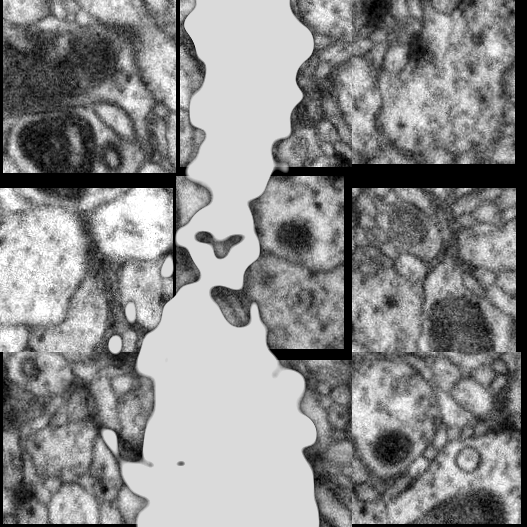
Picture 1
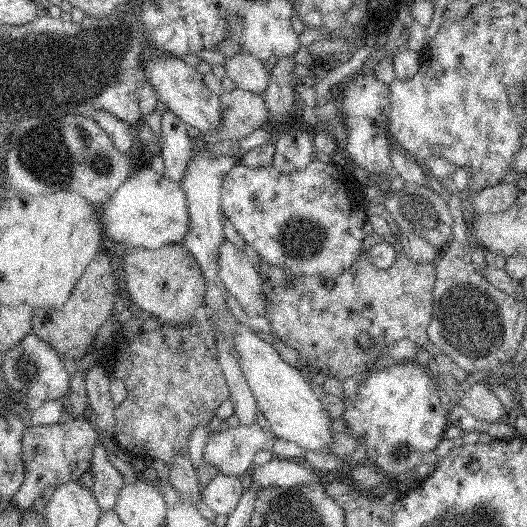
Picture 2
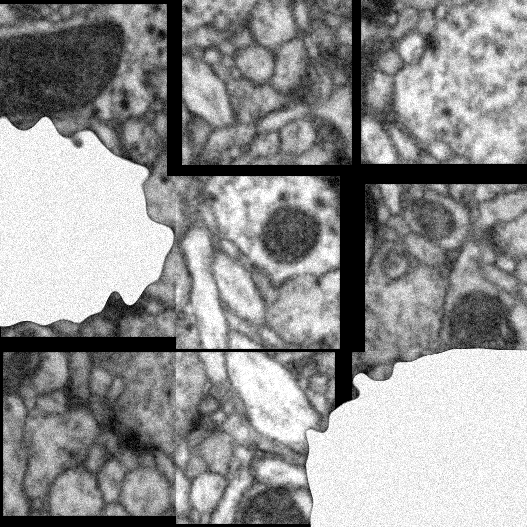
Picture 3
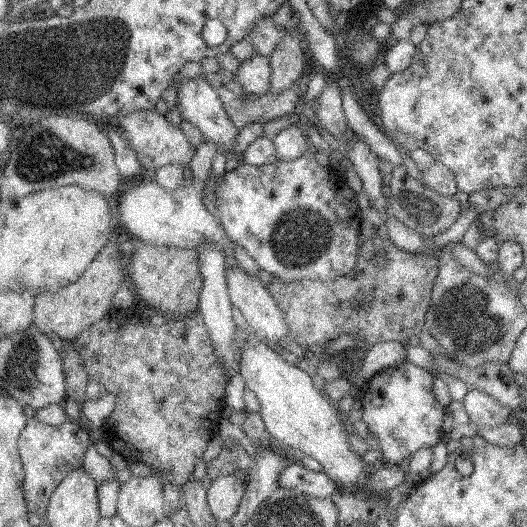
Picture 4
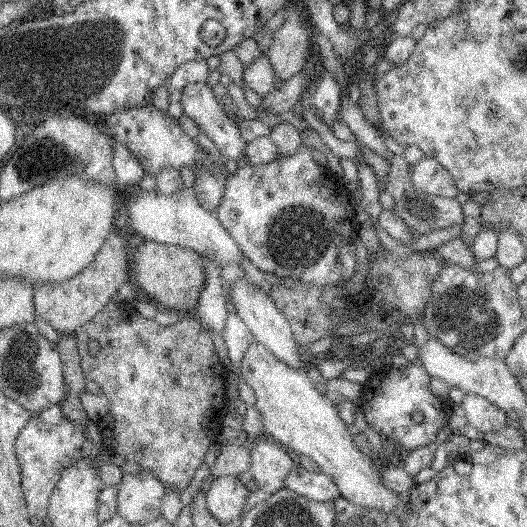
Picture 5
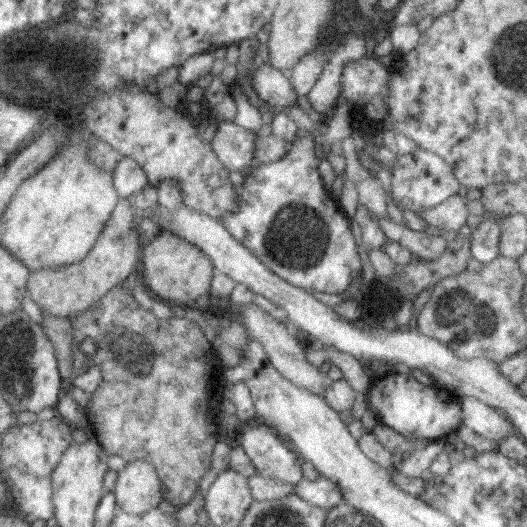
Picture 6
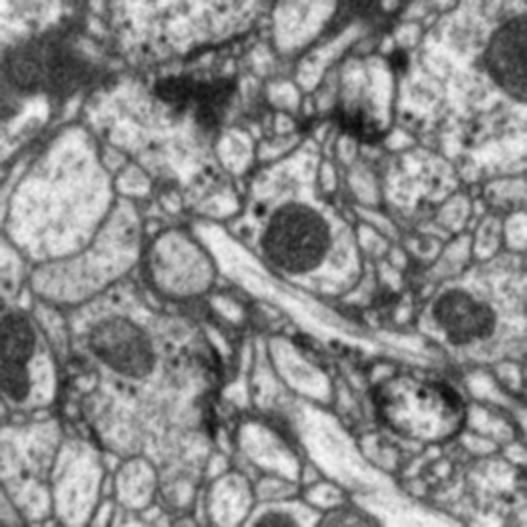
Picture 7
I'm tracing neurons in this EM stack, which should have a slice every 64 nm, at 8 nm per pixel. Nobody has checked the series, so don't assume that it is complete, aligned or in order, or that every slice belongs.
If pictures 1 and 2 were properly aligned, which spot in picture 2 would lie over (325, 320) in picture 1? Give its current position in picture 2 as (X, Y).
(333, 323)

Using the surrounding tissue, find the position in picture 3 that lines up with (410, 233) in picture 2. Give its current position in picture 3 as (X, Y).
(423, 241)

